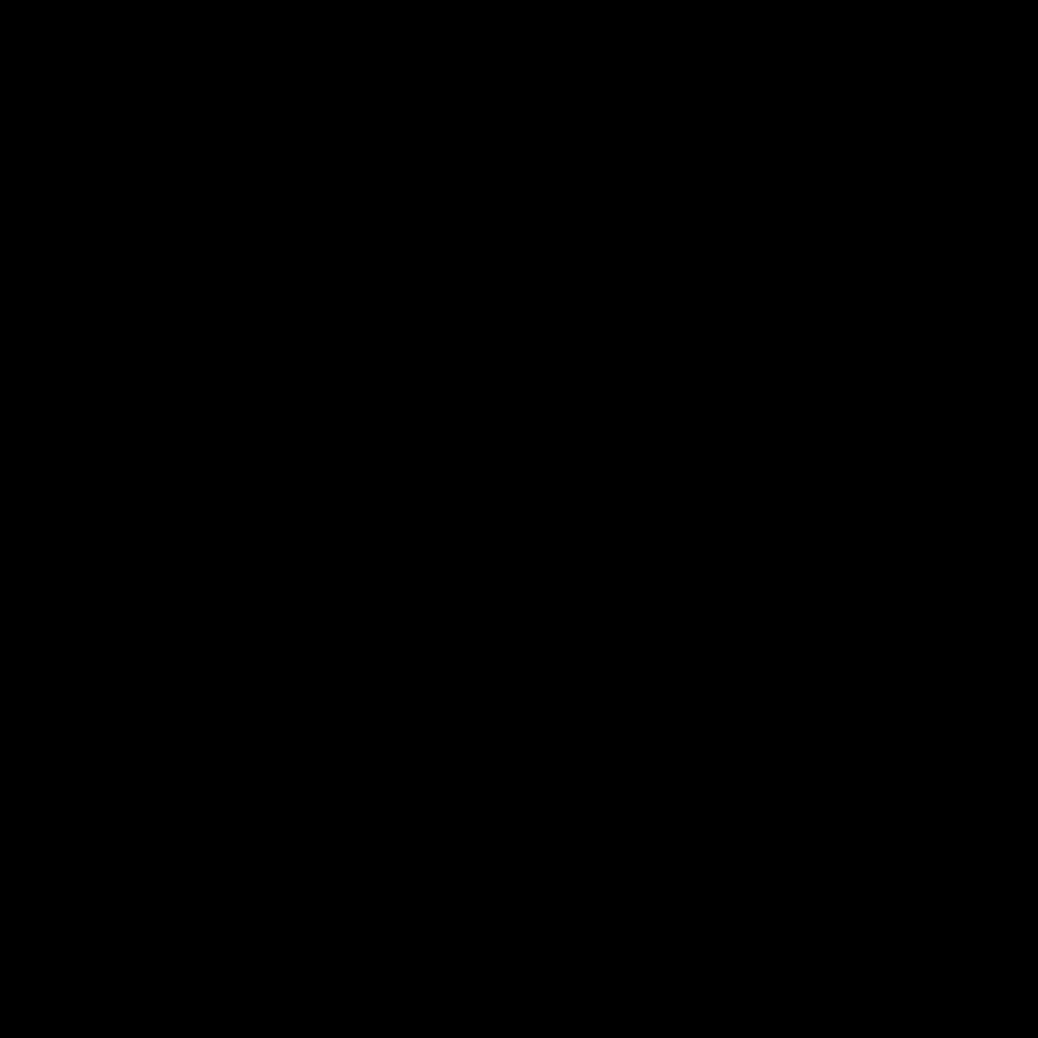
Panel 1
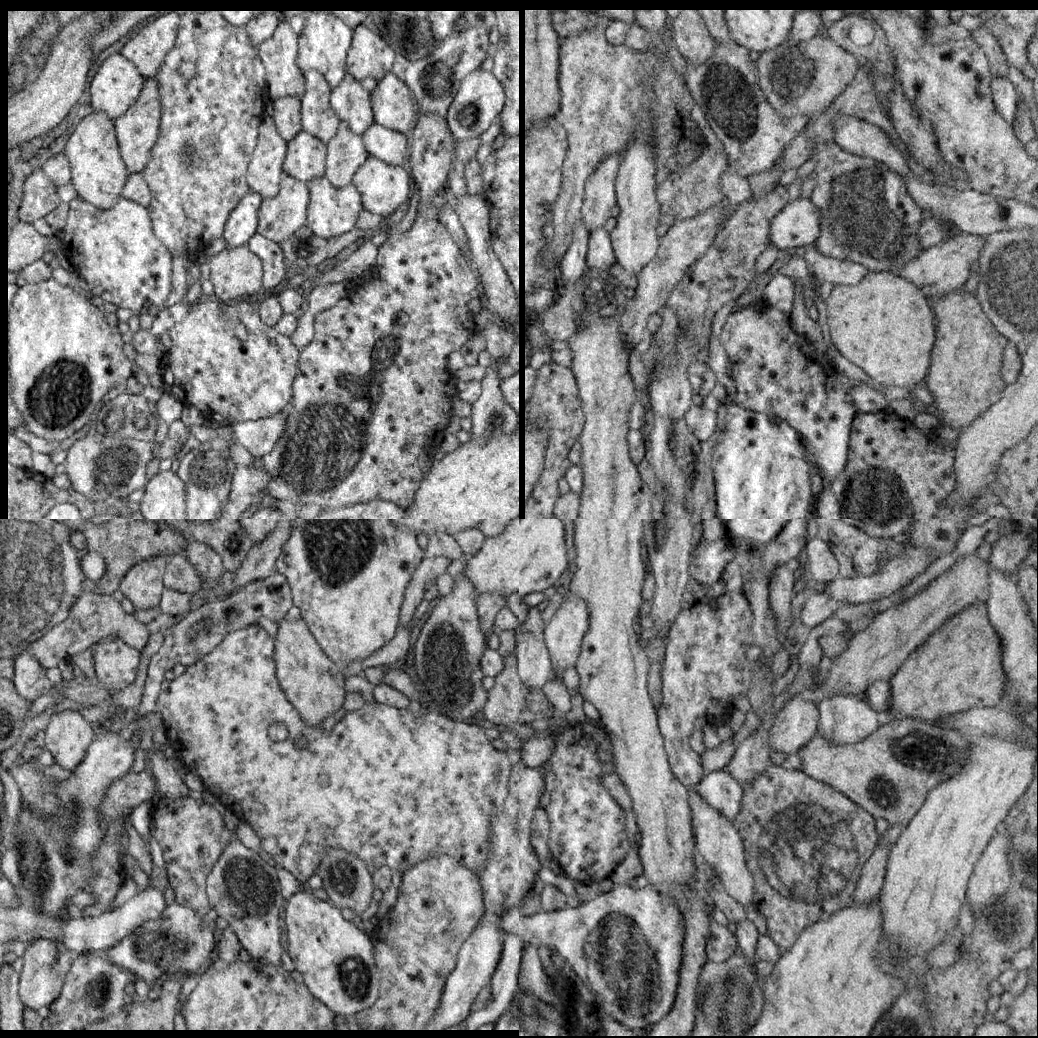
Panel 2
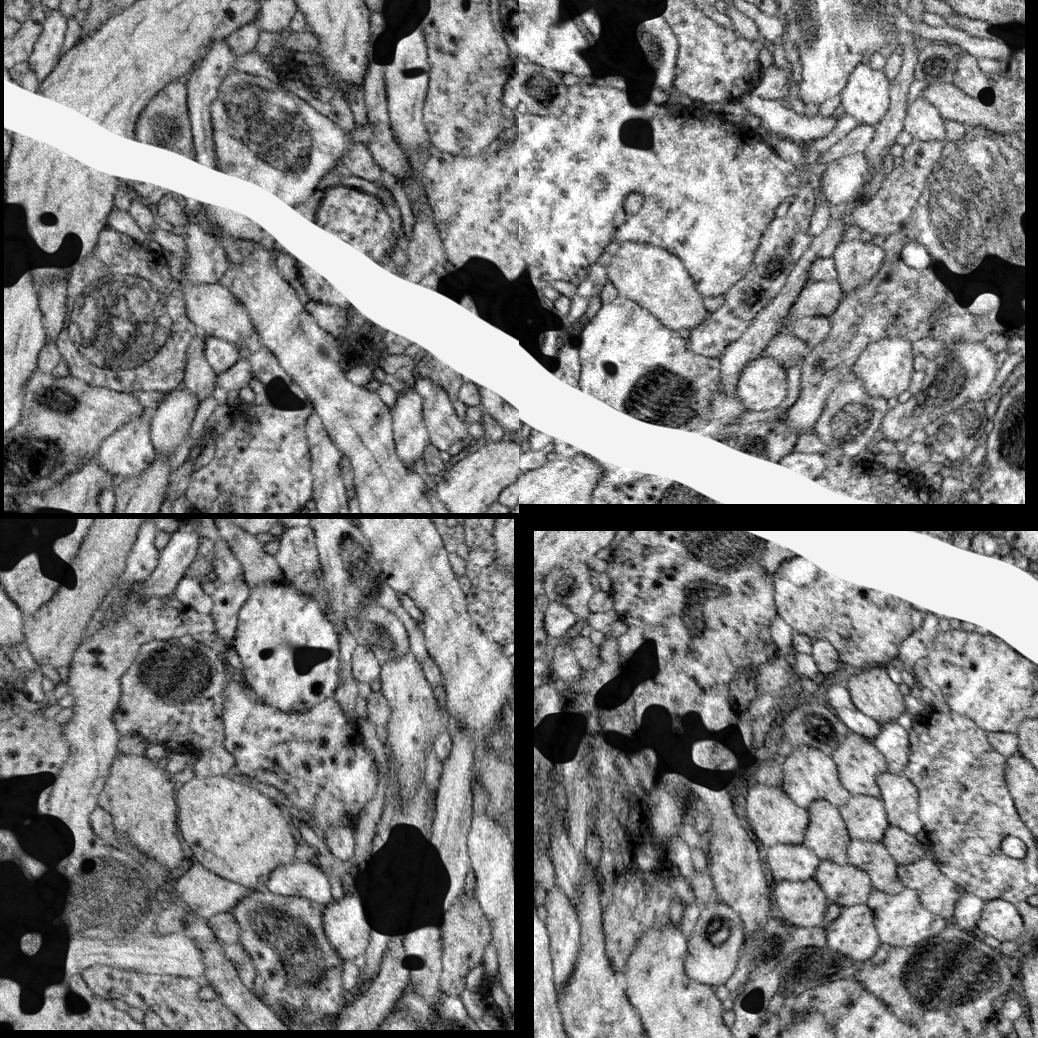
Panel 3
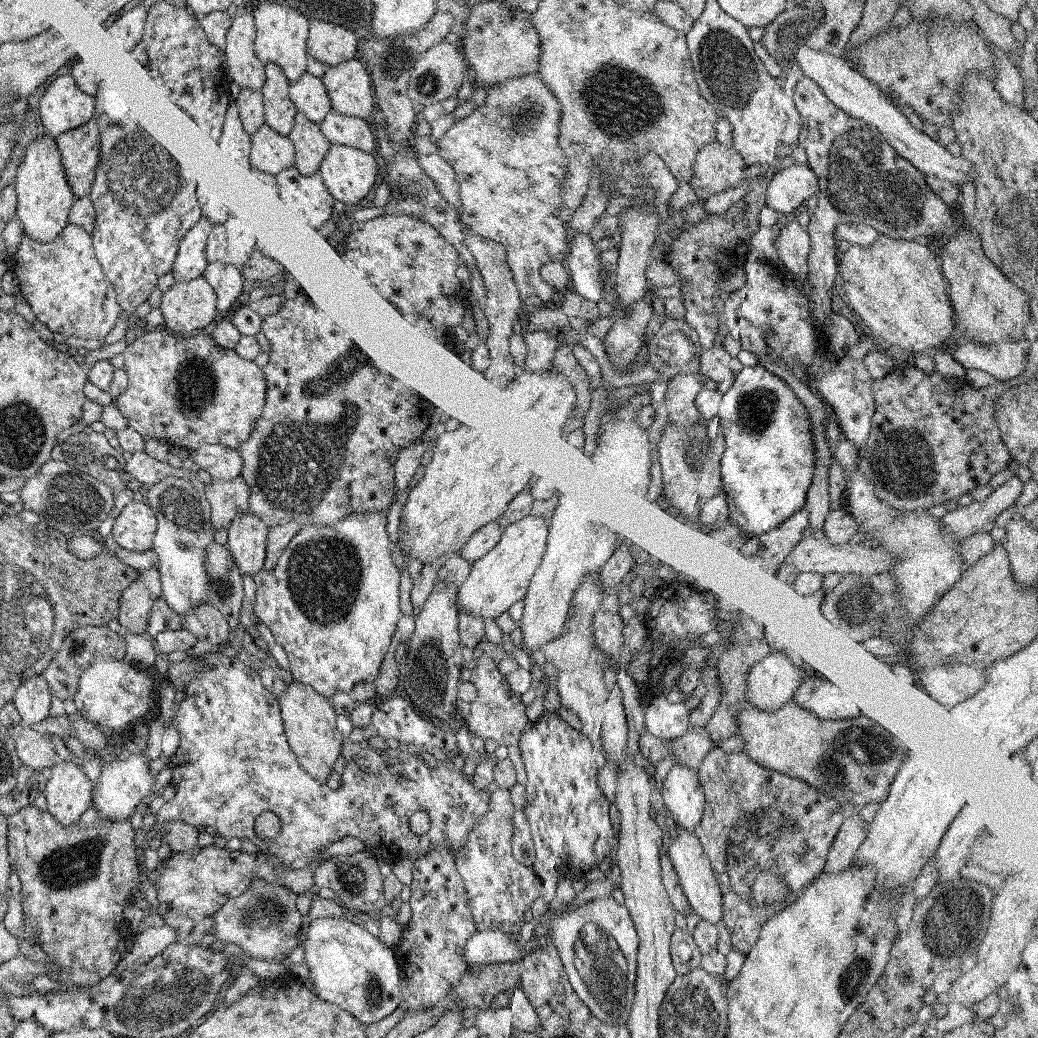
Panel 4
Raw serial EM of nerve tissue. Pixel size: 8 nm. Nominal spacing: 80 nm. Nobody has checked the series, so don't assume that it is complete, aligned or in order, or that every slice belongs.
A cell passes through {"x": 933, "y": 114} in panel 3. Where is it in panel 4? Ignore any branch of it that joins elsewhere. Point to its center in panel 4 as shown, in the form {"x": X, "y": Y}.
{"x": 33, "y": 701}

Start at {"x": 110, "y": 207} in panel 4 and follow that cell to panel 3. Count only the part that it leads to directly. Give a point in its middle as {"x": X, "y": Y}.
{"x": 969, "y": 810}

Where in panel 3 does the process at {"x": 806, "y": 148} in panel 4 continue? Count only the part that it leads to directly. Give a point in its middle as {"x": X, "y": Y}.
{"x": 297, "y": 964}

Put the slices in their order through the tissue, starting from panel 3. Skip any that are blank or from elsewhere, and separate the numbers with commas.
3, 2, 4

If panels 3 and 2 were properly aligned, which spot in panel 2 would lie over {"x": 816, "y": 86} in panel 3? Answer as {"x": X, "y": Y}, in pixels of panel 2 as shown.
{"x": 106, "y": 764}

